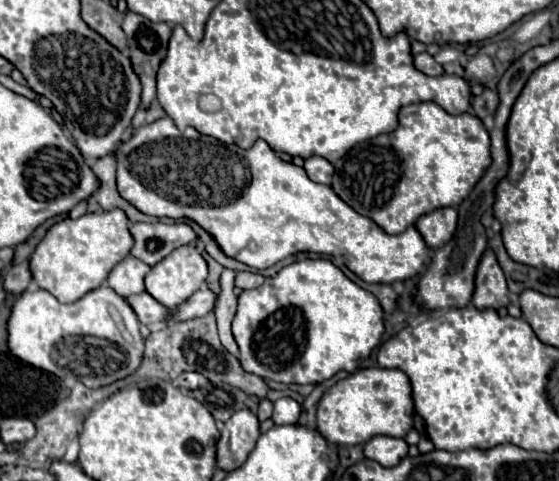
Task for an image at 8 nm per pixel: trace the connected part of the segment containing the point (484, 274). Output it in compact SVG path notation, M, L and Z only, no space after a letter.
M487 247L481 255L475 273L475 289L473 289L473 305L477 309L499 309L509 305L509 289L505 283L505 275L495 259L495 253Z

